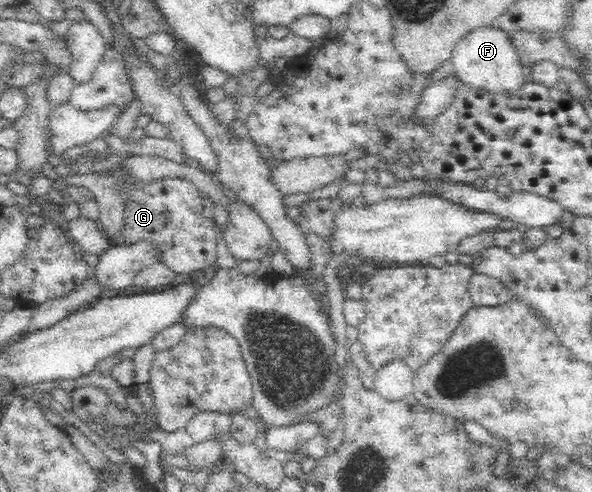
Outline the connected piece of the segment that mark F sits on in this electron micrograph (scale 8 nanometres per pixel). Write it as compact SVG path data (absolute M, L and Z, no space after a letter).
M496 24L481 25L461 35L451 49L449 62L457 80L493 92L514 89L526 81L508 33Z

